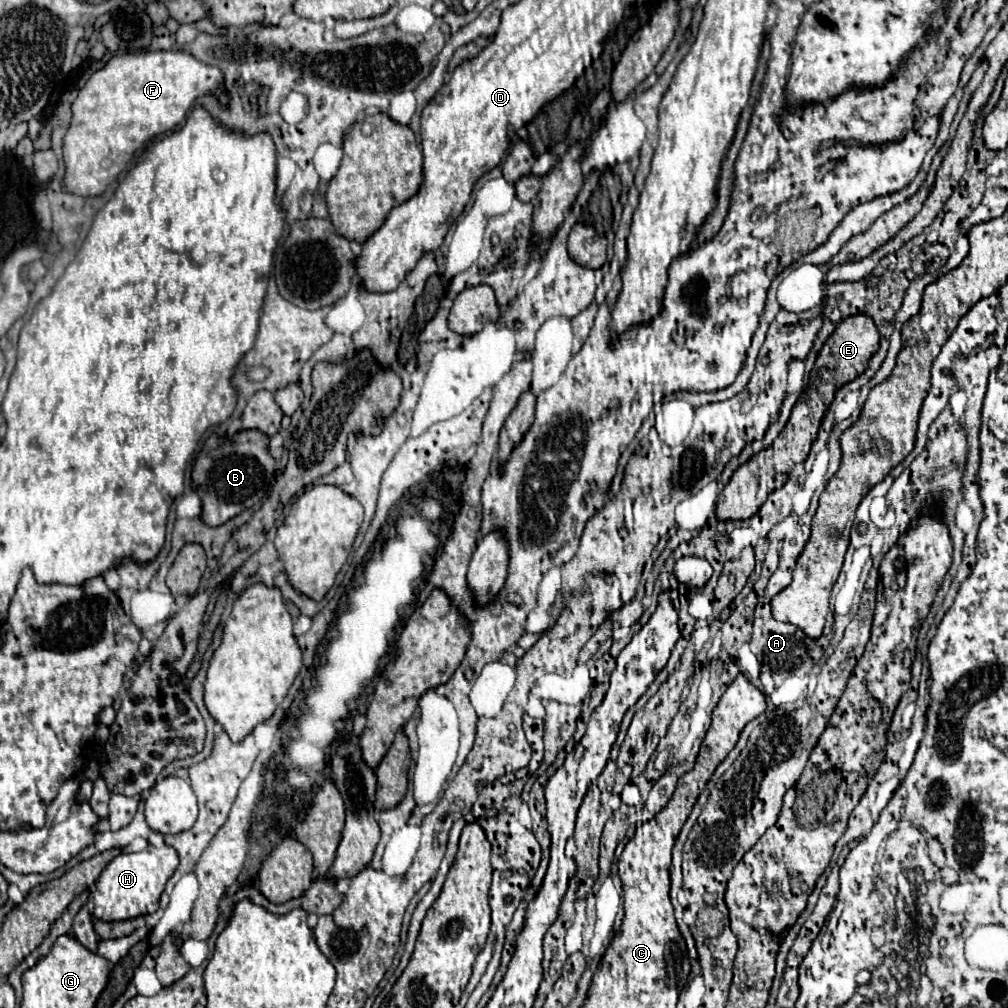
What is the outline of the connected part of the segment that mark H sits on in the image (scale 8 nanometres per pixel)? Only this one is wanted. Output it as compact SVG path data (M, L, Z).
M148 845L140 853L120 853L116 859L108 863L108 867L98 877L96 887L92 889L94 917L112 923L134 919L138 915L144 915L146 911L156 911L160 905L160 895L170 877L174 875L176 867L178 867L178 853L168 845L162 847Z

